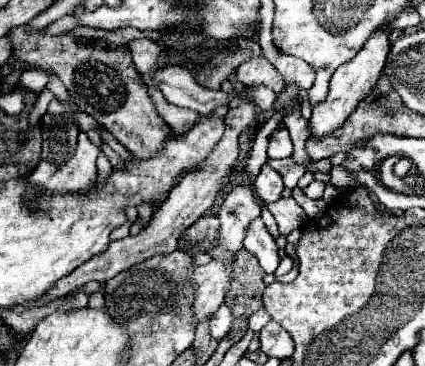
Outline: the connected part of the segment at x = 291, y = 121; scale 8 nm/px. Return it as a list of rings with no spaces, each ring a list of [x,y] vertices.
[[[295,109],[293,113],[289,113],[283,121],[283,125],[287,127],[287,131],[291,133],[293,139],[293,161],[299,161],[301,165],[307,165],[307,153],[305,153],[305,141],[307,141],[307,119],[301,117],[301,111]]]

